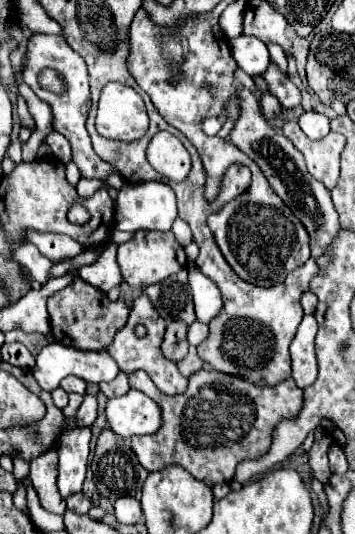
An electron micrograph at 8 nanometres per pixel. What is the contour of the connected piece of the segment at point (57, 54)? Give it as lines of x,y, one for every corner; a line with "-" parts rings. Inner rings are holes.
32,35
30,41
28,41
26,57
28,57
28,67
24,71
24,81
30,85
30,89
42,101
46,101
50,105
50,109
52,109
52,127
54,127
54,131
62,133
70,141
72,161
78,165
80,175
88,177
88,179
98,179
98,181
104,183
108,179
108,175
112,175
118,169
114,165
108,165
100,157
96,157
96,153
92,149
92,143
90,143
90,137
88,137
88,131
84,127
88,111
90,111
90,89
88,89
88,73
86,73
84,59
78,53
74,53
74,49
60,35
-
44,67
56,69
62,75
62,79
64,79
64,83
68,87
64,95
54,95
54,93
48,93
48,91
40,89
38,73

